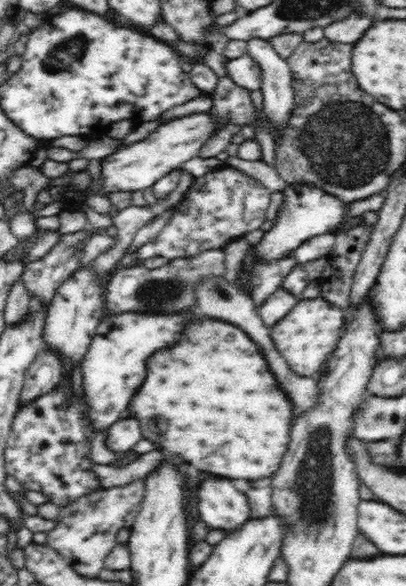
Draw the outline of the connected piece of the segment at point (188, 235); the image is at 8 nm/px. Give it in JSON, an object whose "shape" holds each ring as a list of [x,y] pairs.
{"shape":[[[221,166],[194,177],[191,189],[174,208],[171,218],[148,244],[137,252],[137,263],[153,257],[169,261],[188,258],[211,249],[225,249],[231,241],[260,229],[267,220],[270,190],[262,182],[233,167]]]}

